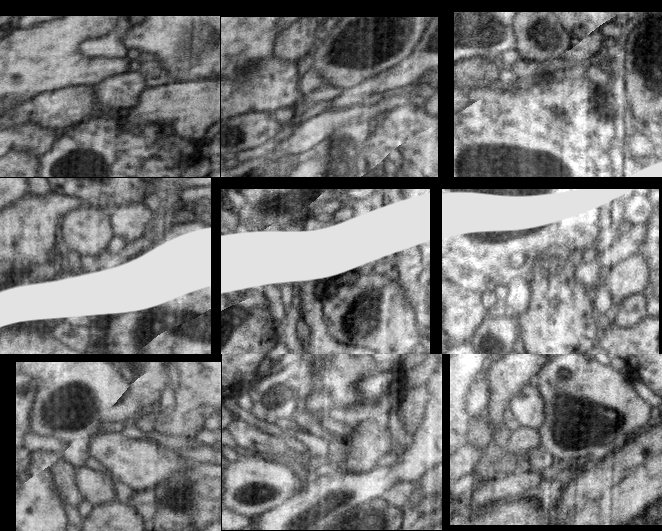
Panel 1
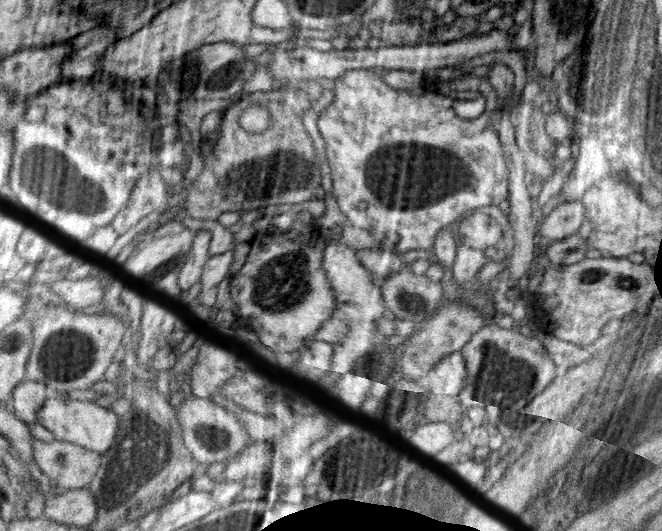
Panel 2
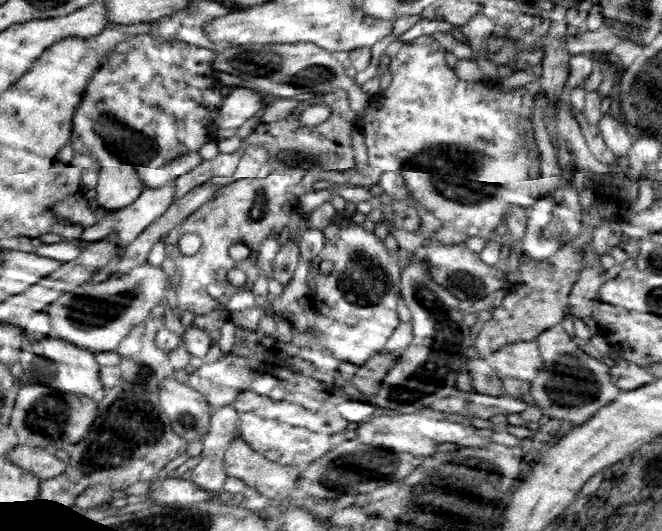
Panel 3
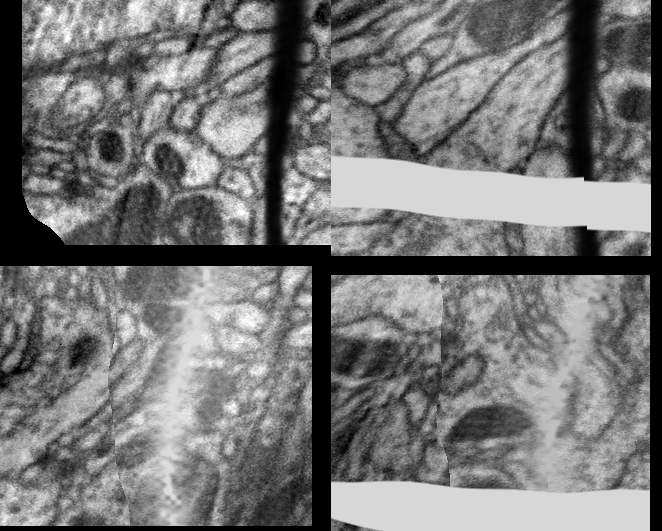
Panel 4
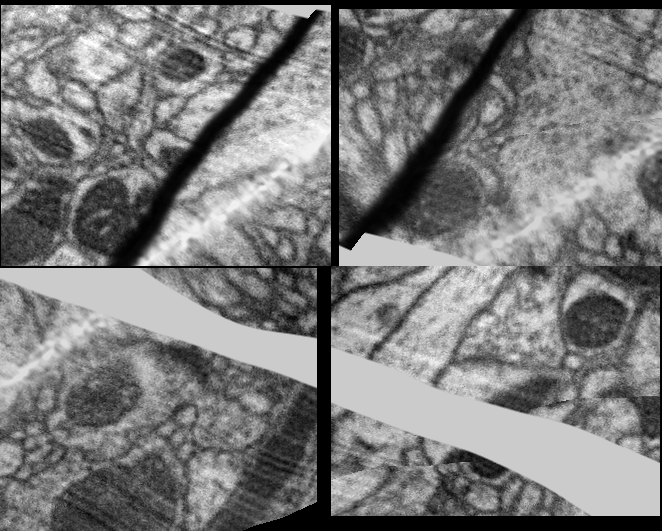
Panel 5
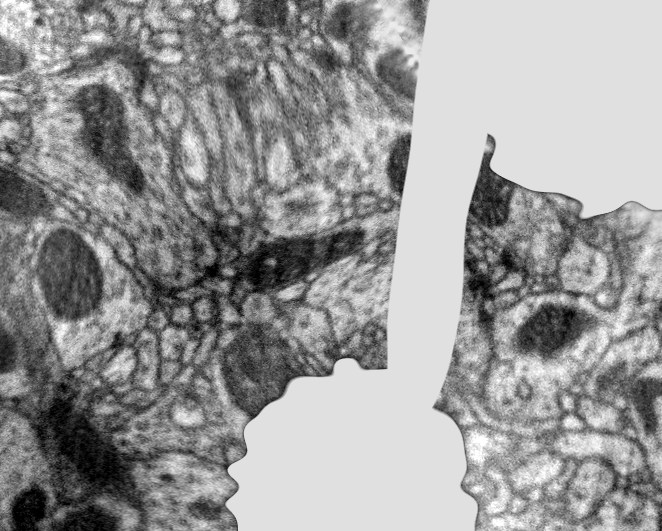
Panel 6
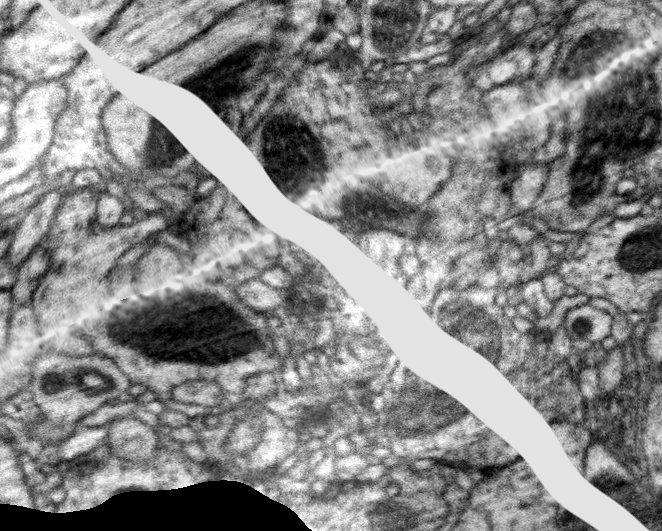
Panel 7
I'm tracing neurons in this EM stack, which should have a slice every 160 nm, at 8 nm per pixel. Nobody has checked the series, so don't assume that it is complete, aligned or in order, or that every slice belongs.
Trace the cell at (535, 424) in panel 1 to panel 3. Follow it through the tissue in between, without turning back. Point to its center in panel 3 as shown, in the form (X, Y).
(521, 359)

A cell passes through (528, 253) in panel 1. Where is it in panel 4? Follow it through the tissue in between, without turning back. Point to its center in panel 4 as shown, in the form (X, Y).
(520, 395)

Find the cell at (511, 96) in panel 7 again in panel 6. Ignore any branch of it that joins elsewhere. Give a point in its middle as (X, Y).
(193, 158)

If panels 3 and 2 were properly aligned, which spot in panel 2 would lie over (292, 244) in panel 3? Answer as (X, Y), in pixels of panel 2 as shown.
(213, 272)

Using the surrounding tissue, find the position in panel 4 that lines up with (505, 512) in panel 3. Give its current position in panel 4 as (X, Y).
(214, 497)

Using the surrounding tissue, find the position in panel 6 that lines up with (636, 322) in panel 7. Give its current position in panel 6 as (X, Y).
(67, 372)

